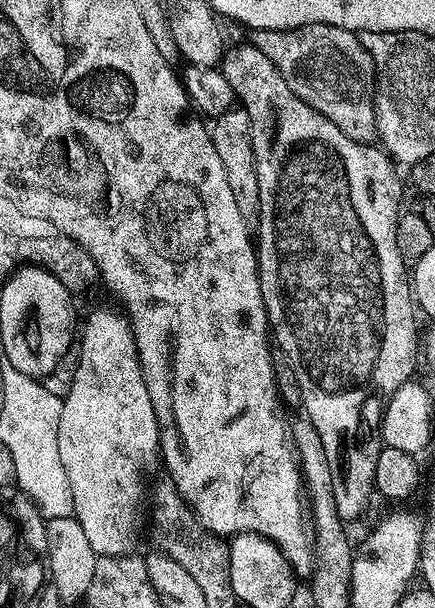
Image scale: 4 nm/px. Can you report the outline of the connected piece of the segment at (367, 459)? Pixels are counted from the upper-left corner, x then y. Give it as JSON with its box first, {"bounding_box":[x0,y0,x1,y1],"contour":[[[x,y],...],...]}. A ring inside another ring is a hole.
{"bounding_box":[218,44,418,519],"contour":[[[250,44],[244,46],[229,45],[226,57],[221,61],[218,69],[220,73],[228,76],[228,83],[232,91],[236,93],[236,102],[250,116],[253,135],[257,139],[254,144],[254,156],[256,157],[256,171],[258,172],[258,192],[260,193],[260,238],[258,234],[258,269],[260,271],[260,287],[264,297],[264,307],[268,313],[268,325],[271,337],[275,345],[283,350],[293,365],[294,373],[298,376],[298,388],[301,389],[303,413],[318,428],[318,436],[322,436],[322,448],[326,448],[326,460],[330,460],[330,472],[334,484],[334,504],[341,516],[349,519],[356,518],[368,506],[368,501],[374,498],[376,484],[376,465],[382,449],[380,436],[380,420],[384,417],[384,405],[388,398],[398,392],[402,383],[409,381],[418,366],[418,334],[416,338],[417,307],[414,305],[413,290],[410,285],[410,274],[406,269],[406,263],[398,252],[396,243],[396,217],[402,212],[400,206],[400,178],[396,175],[397,167],[393,159],[379,145],[365,144],[350,140],[340,128],[335,126],[326,116],[314,112],[282,80],[282,72],[258,52]],[[275,134],[289,134],[296,138],[304,134],[304,142],[263,142],[263,138],[272,138]]]}

